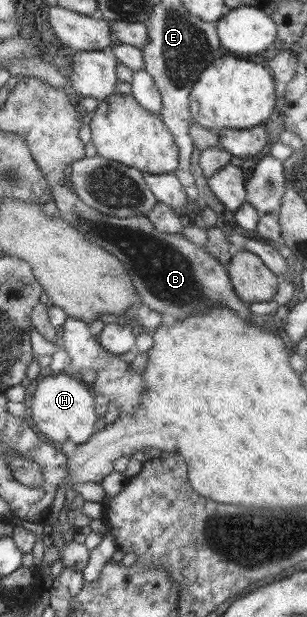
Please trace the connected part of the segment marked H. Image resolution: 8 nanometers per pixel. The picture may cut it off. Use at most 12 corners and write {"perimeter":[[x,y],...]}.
{"perimeter":[[64,373],[36,382],[29,419],[48,439],[84,443],[90,391]]}

